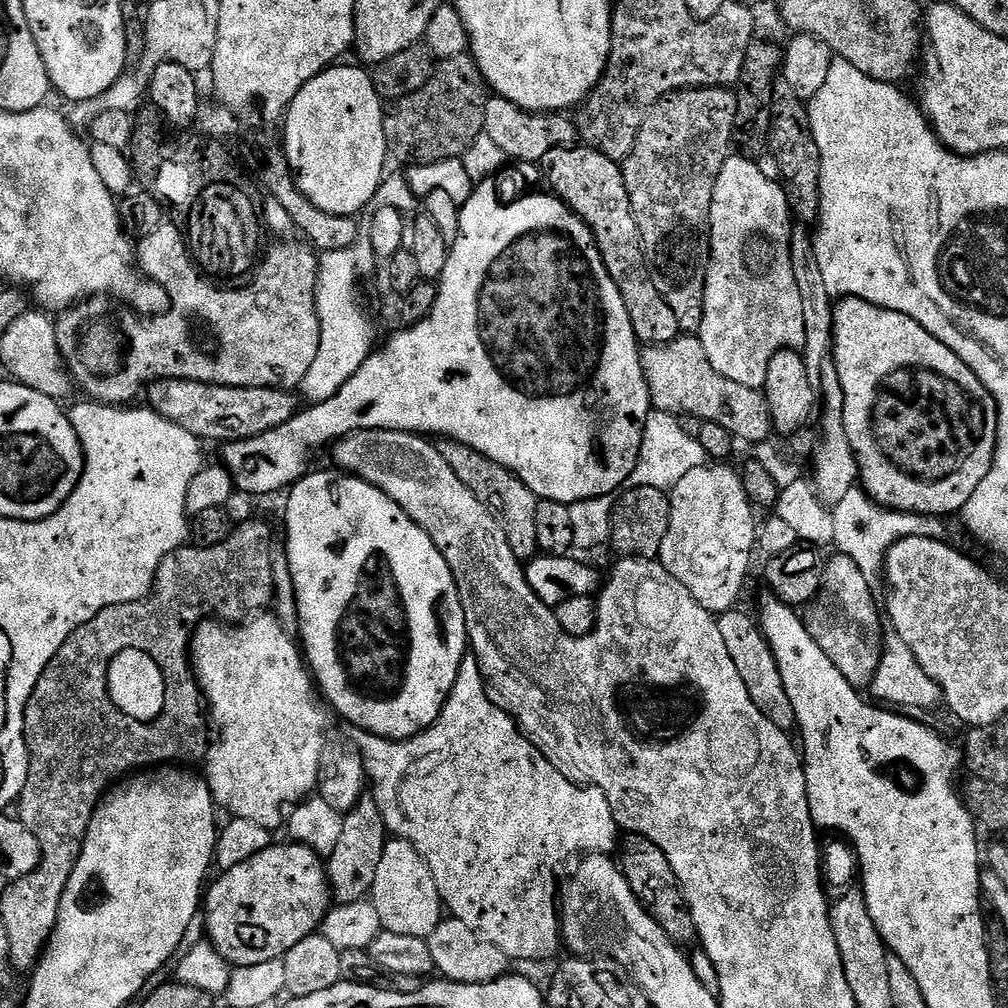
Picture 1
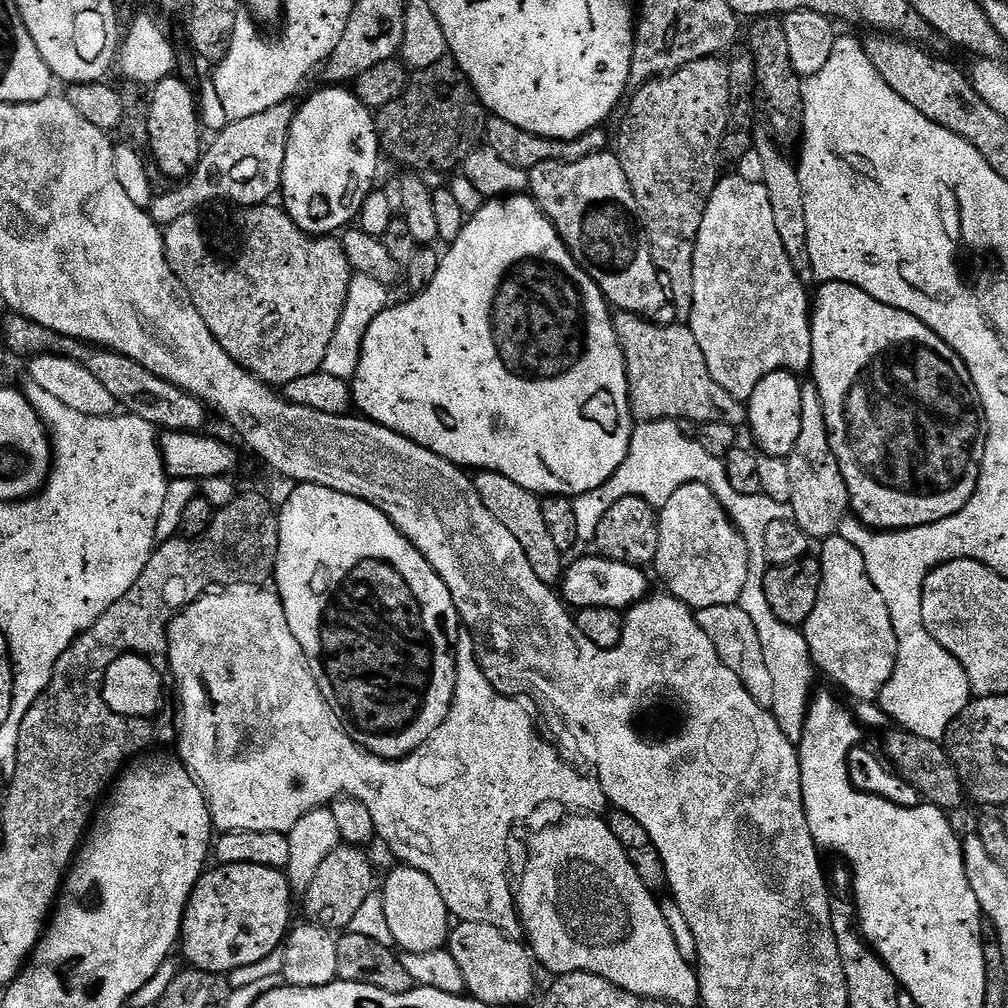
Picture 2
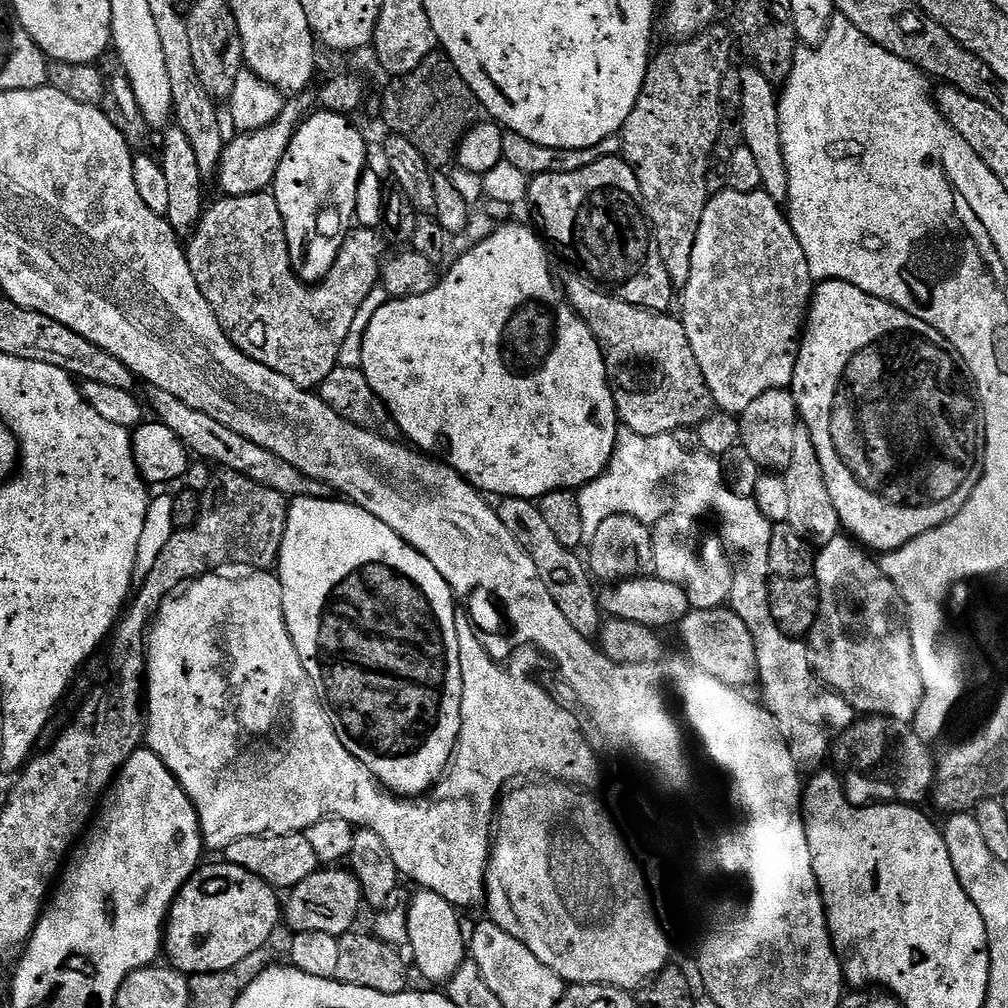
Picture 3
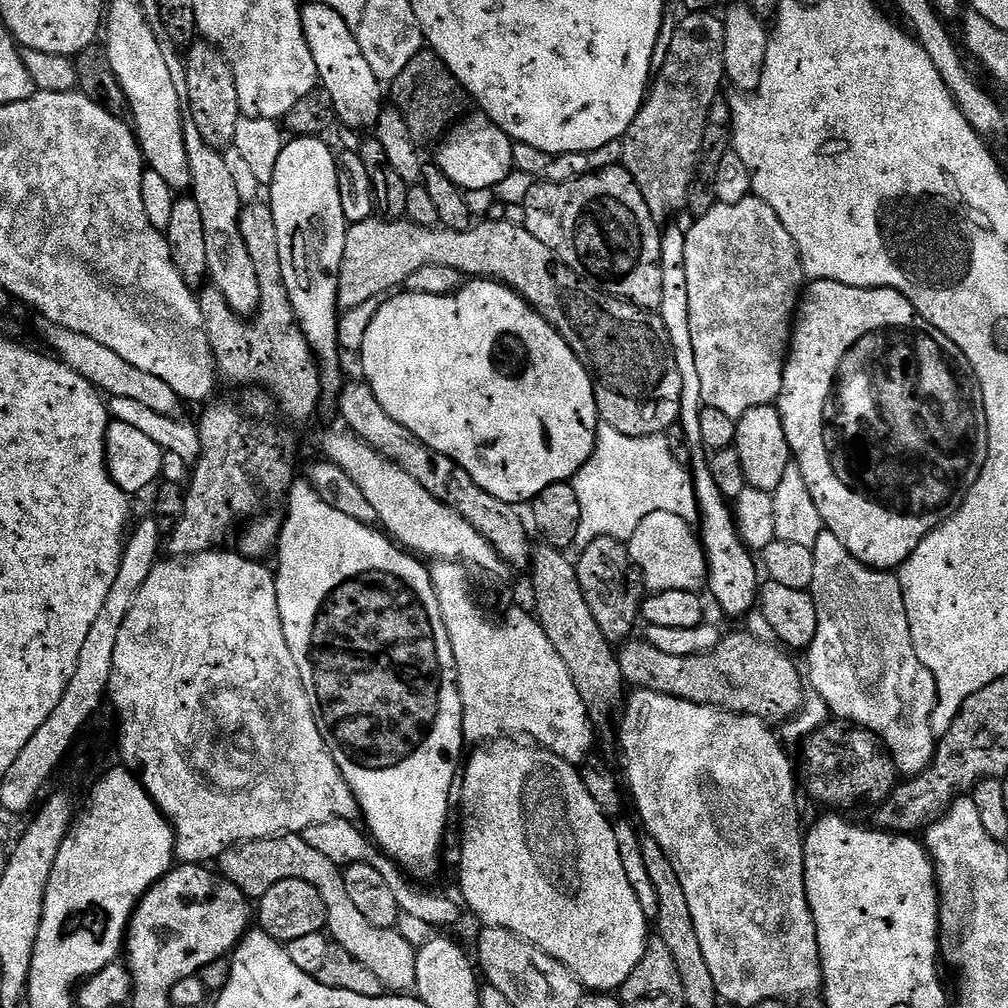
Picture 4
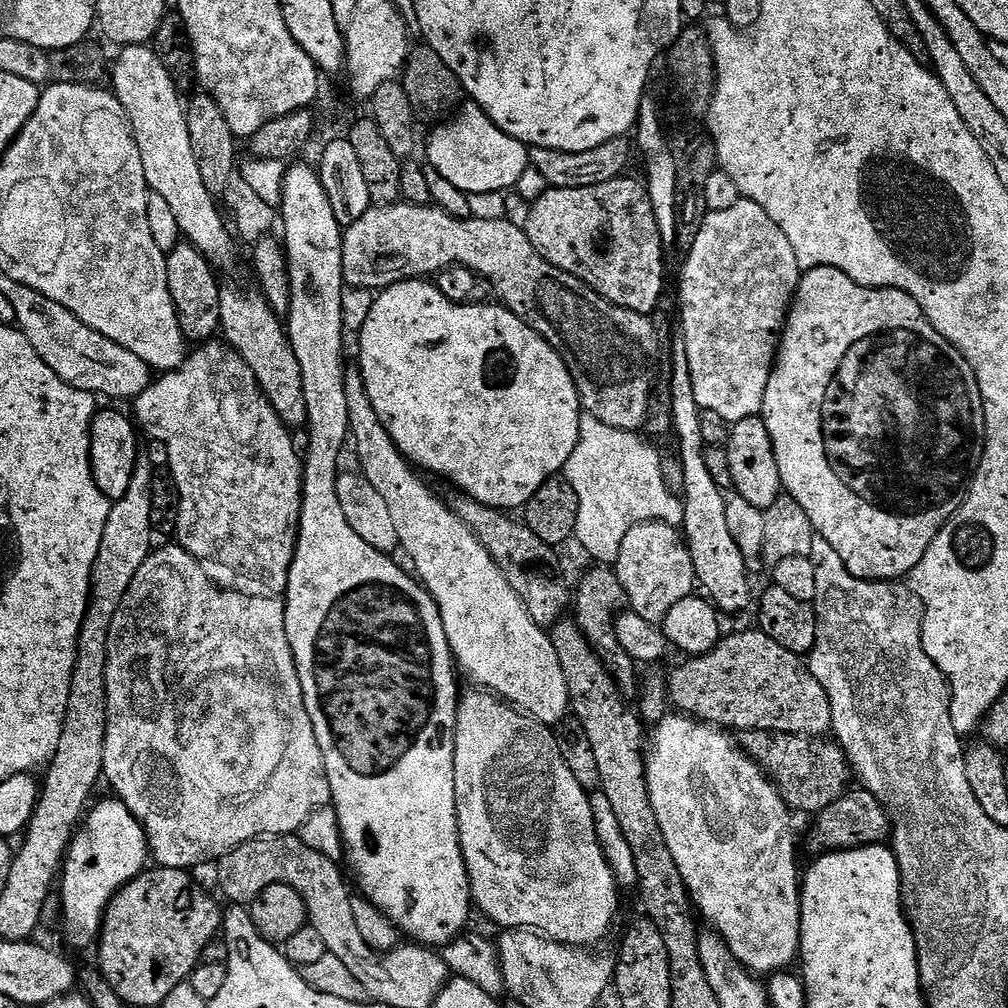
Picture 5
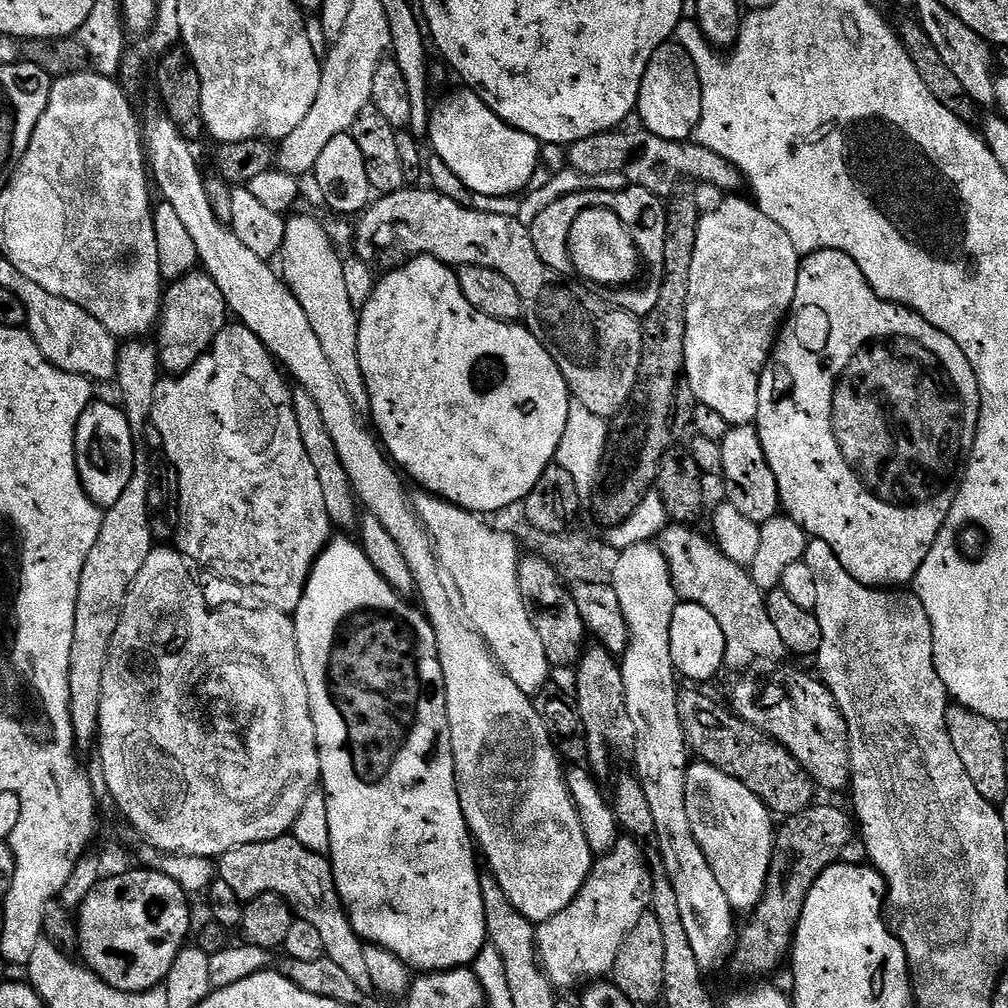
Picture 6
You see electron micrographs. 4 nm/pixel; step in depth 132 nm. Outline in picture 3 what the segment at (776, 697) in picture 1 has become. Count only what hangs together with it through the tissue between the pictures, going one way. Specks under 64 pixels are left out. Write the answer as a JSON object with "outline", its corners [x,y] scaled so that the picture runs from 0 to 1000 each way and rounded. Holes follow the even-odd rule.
{"outline":[[[715,601],[704,605],[687,603],[673,617],[674,623],[675,639],[679,642],[676,643],[678,650],[688,656],[696,665],[700,665],[700,669],[708,669],[708,673],[712,673],[712,677],[735,685],[741,684],[741,679],[749,680],[751,678],[754,662],[748,645],[748,635],[744,633],[744,625],[740,621],[740,617],[736,617],[736,613],[732,613],[732,609],[728,609],[725,602]]]}

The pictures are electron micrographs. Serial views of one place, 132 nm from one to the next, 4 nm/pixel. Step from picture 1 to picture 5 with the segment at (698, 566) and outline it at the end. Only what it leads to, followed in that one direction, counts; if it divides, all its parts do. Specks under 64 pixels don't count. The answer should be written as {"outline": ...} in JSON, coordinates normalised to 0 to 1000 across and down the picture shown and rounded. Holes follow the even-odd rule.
{"outline":[[[649,516],[629,522],[617,534],[609,566],[617,577],[622,602],[650,620],[659,616],[669,597],[677,597],[677,593],[688,590],[692,583],[688,558],[678,531],[665,521]]]}

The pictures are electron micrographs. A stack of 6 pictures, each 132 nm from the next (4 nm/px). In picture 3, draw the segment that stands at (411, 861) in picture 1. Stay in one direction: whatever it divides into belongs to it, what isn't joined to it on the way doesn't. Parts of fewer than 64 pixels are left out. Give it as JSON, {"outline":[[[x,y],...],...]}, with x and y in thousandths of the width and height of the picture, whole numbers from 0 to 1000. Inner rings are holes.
{"outline":[[[414,884],[414,889],[410,891],[409,898],[403,901],[403,937],[409,939],[408,955],[422,968],[425,972],[430,972],[430,977],[439,977],[449,965],[452,964],[454,958],[459,956],[462,951],[462,925],[456,922],[456,913],[453,902],[449,901],[446,895],[442,895],[442,891],[438,891],[430,885]]]}

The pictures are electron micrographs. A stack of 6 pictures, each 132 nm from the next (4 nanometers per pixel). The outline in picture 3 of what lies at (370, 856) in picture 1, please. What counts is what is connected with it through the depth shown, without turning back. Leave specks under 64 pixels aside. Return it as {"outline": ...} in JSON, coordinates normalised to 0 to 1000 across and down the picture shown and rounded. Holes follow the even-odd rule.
{"outline":[[[325,859],[320,863],[314,863],[308,867],[308,871],[300,871],[300,875],[291,877],[281,890],[280,913],[283,918],[286,916],[290,920],[291,926],[318,925],[336,931],[354,920],[357,897],[359,901],[357,877],[348,864],[338,861]]]}

